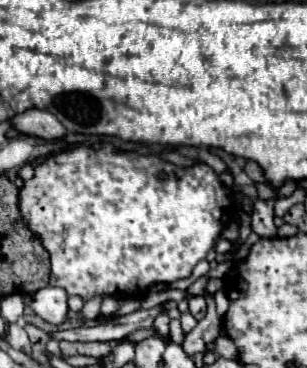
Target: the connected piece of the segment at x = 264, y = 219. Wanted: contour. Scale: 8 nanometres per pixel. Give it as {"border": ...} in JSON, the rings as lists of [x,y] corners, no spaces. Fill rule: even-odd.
{"border":[[[265,200],[265,202],[255,202],[253,206],[253,232],[257,232],[261,238],[275,238],[277,228],[273,224],[273,204],[275,200]]]}

